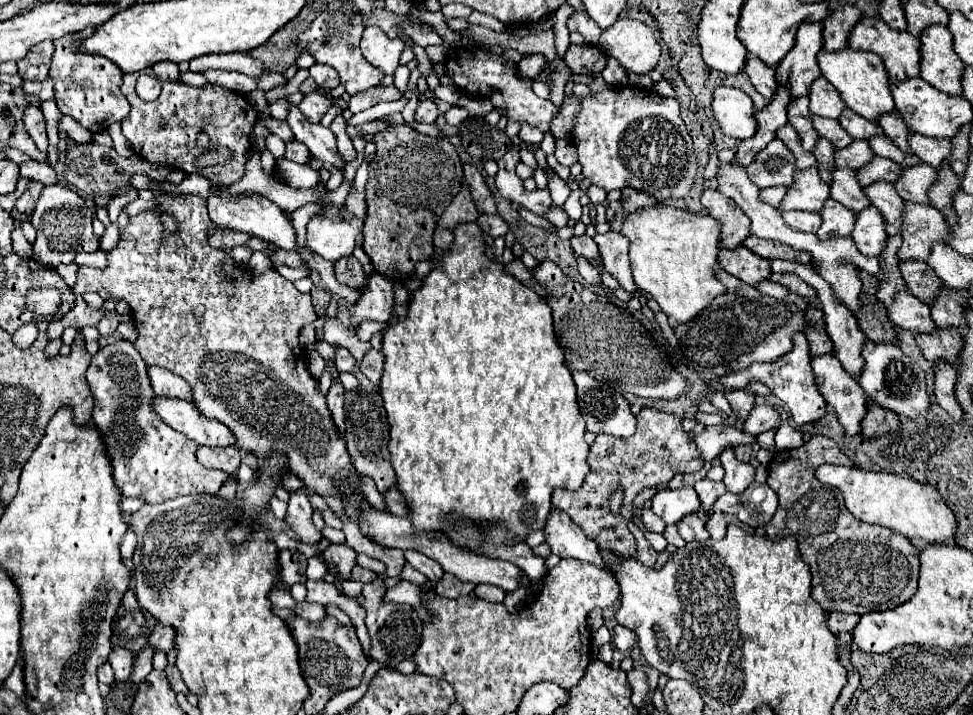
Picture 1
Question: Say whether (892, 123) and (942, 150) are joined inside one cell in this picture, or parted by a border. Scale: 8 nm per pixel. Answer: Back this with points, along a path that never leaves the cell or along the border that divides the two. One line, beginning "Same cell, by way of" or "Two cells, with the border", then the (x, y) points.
Two cells, with the border (911, 131), (910, 134), (908, 134), (908, 144), (910, 145), (911, 153)

